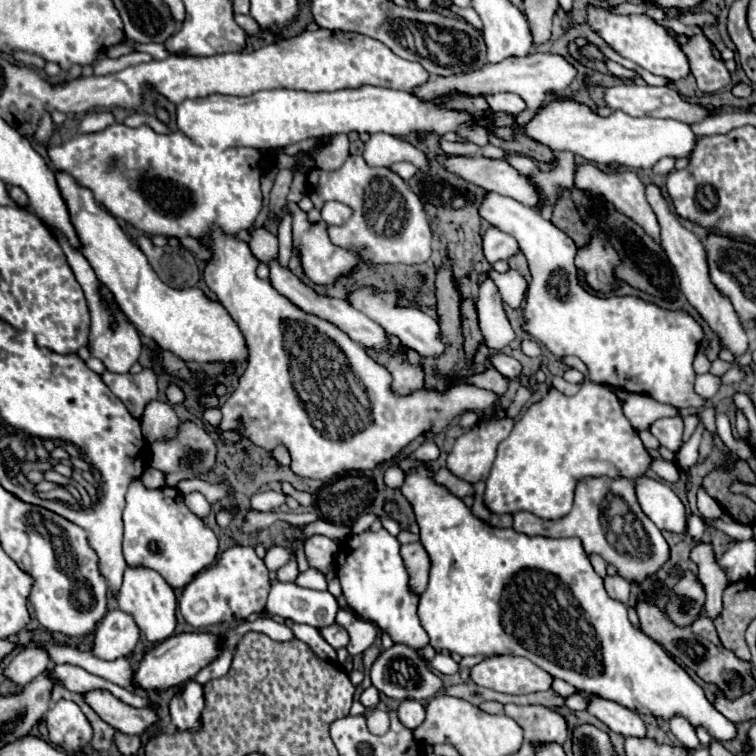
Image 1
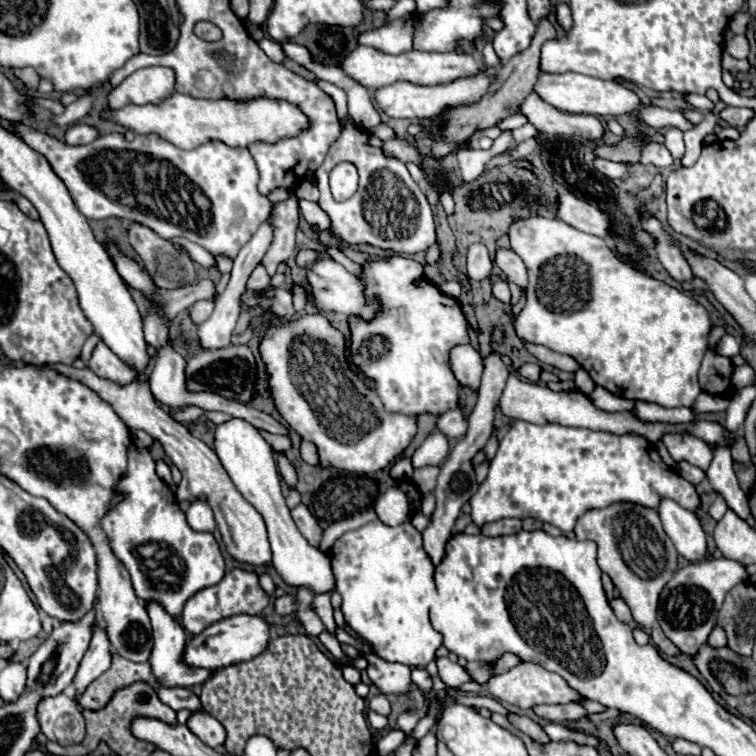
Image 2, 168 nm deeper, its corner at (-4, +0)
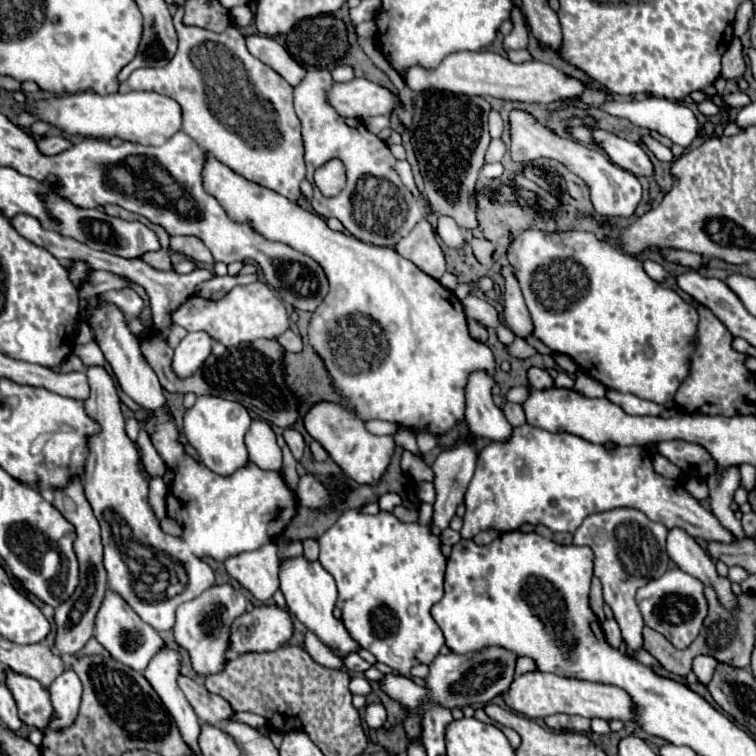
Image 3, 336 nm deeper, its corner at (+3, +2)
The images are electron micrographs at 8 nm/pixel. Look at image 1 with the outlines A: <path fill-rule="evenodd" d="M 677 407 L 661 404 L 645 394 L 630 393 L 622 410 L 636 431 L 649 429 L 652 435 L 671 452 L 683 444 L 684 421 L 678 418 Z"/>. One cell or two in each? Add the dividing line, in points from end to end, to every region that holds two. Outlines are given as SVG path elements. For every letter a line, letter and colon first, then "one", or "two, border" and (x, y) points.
A: two, border (677, 417), (663, 416), (657, 418), (650, 425), (649, 429)

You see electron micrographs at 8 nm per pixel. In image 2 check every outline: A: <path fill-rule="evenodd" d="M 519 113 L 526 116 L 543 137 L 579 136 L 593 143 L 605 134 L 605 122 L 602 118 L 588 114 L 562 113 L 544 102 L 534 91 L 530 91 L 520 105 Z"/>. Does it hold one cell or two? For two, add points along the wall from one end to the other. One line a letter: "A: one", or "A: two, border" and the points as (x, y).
A: one

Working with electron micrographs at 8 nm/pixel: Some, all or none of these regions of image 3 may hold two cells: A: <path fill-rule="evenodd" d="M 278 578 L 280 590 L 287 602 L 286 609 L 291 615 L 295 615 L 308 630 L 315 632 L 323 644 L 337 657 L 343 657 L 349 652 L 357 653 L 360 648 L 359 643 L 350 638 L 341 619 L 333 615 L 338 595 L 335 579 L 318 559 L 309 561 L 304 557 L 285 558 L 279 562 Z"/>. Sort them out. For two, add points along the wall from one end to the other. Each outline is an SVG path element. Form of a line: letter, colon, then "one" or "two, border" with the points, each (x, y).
A: one

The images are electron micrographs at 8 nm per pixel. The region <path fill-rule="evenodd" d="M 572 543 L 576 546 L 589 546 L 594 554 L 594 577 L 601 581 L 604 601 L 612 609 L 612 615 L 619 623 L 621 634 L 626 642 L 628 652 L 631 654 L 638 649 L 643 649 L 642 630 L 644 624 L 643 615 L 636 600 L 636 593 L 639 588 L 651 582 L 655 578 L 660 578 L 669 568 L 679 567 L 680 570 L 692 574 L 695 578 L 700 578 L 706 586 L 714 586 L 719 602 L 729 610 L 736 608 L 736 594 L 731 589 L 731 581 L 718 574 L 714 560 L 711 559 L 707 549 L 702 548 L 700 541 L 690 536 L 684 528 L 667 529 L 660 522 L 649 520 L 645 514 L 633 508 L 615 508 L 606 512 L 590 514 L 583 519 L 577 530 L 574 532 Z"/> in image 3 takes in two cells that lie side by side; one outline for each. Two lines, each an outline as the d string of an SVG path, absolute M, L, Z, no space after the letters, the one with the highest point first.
M625 507L590 514L574 532L574 545L589 546L593 550L594 577L601 581L604 601L612 609L631 654L643 649L642 630L646 626L636 600L637 590L660 578L672 566L666 553L668 532L660 522L653 522L641 511Z
M670 528L666 538L667 554L670 557L671 564L679 567L680 570L692 574L695 578L700 578L706 586L714 586L717 592L719 602L729 610L736 608L736 594L731 589L731 581L724 576L718 574L714 560L711 559L710 553L707 549L702 548L699 544L700 541L695 539L694 536L690 536L684 528Z

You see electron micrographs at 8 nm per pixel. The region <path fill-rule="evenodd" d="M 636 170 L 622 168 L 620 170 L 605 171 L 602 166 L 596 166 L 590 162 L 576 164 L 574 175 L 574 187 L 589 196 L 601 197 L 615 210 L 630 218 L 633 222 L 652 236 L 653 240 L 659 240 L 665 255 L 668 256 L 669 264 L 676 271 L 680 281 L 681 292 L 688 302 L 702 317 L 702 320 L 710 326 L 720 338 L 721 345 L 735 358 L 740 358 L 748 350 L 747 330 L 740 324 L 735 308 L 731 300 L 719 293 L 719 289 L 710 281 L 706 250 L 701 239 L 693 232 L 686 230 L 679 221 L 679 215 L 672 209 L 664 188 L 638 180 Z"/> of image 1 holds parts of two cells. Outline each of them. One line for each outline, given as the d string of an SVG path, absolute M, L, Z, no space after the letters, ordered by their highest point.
M584 162L583 164L576 164L574 187L586 195L601 197L604 201L612 204L615 210L642 227L646 234L652 236L653 240L659 240L660 226L652 207L648 204L645 195L645 182L644 180L640 182L636 174L638 174L636 170L625 168L605 171L602 166Z
M645 182L645 195L648 204L652 207L660 226L660 244L664 248L665 255L668 256L669 264L676 271L677 279L680 281L681 292L686 296L688 302L695 308L702 317L702 320L710 326L710 330L715 332L720 338L721 345L728 350L735 358L740 358L748 350L747 330L740 324L740 319L736 315L735 308L732 307L731 300L719 293L719 289L710 281L706 250L701 239L693 232L686 230L679 221L679 215L672 209L664 188Z

